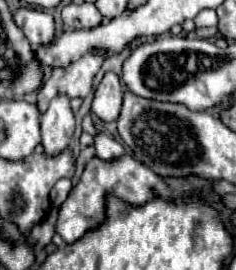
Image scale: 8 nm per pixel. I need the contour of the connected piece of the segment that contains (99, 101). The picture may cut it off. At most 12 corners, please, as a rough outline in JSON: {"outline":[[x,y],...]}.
{"outline":[[108,71],[96,87],[92,111],[102,121],[116,121],[122,83]]}

